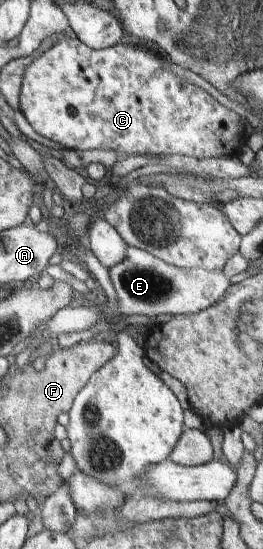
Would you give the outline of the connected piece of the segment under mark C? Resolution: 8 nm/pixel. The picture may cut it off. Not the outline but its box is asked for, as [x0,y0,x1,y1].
[20,37,246,159]

